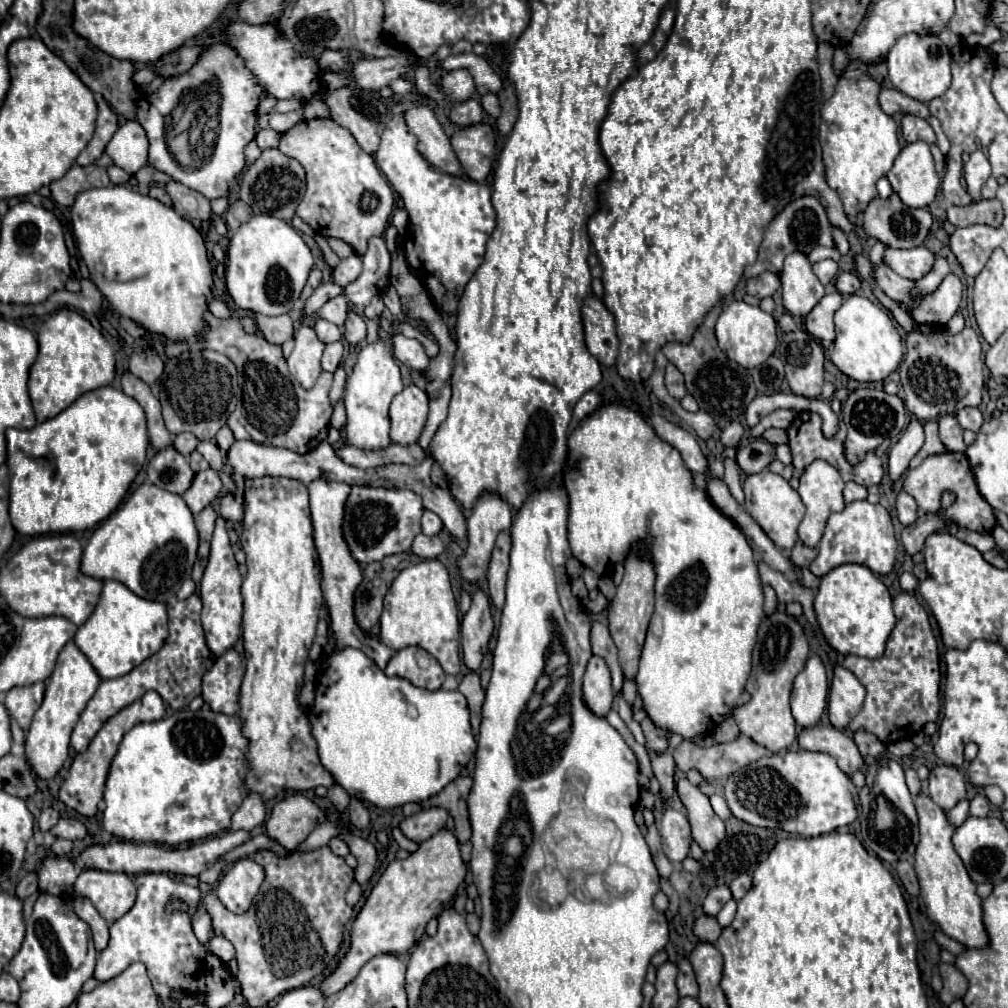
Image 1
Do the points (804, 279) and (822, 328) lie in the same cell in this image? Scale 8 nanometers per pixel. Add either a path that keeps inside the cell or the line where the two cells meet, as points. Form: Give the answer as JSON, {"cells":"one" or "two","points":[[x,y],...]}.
{"cells":"two","points":[[802,320],[804,318],[807,318],[807,315],[811,313],[811,311],[817,306],[817,303],[821,301],[821,299],[828,292]]}

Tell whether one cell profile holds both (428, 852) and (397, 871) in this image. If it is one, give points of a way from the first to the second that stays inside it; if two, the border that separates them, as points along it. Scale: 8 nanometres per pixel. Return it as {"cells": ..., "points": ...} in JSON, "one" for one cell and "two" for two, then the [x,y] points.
{"cells":"one","points":[[402,875]]}

